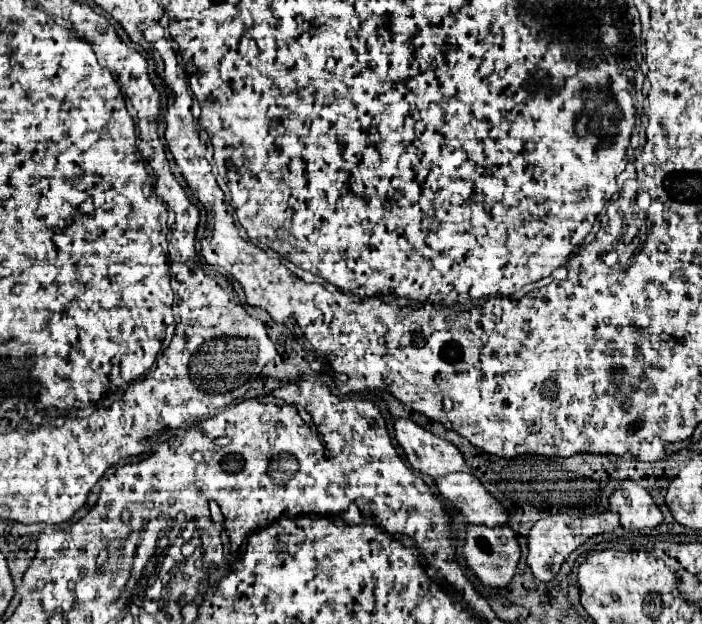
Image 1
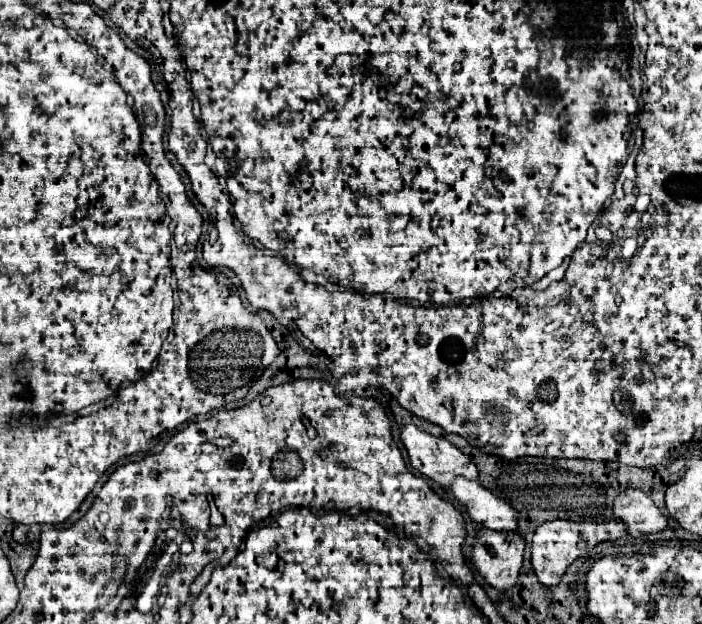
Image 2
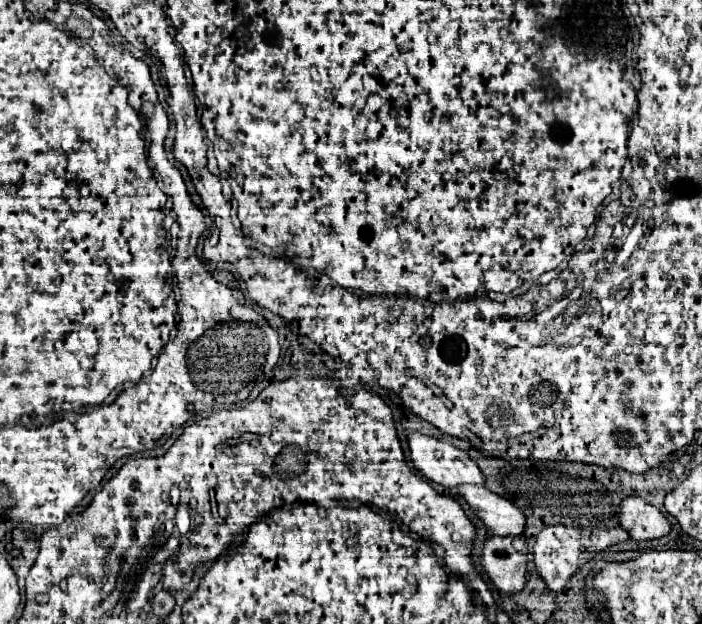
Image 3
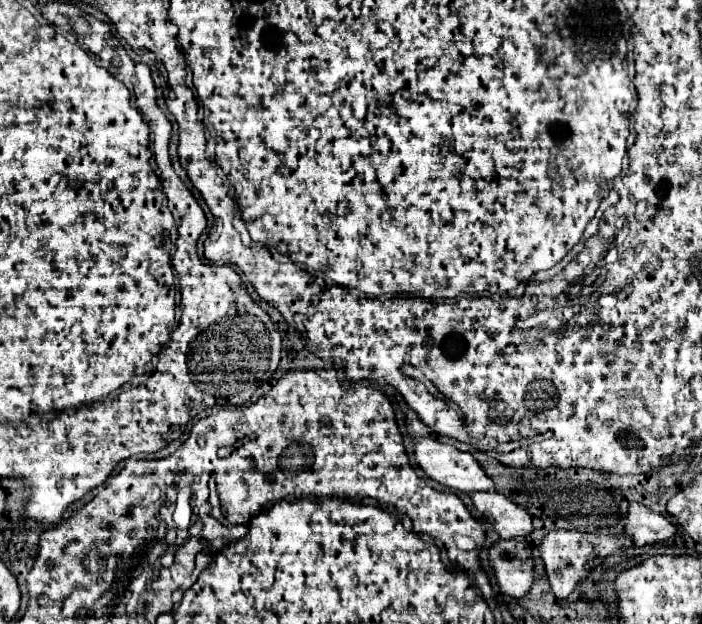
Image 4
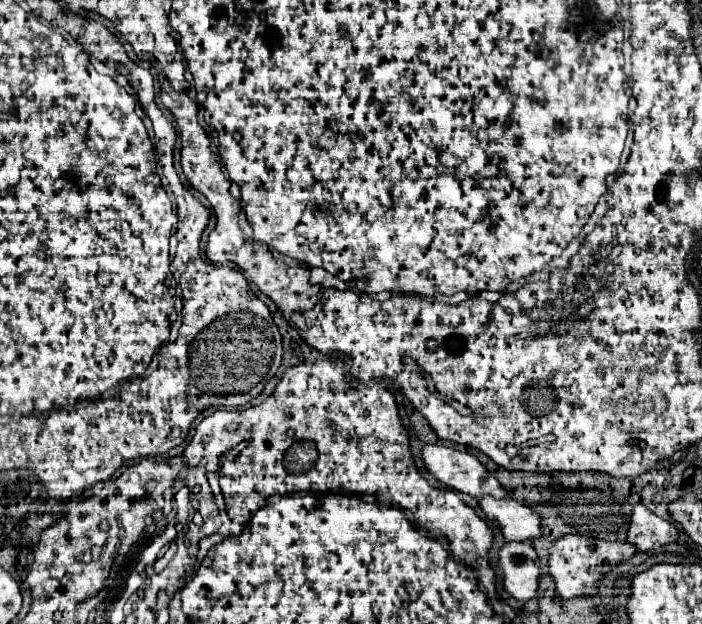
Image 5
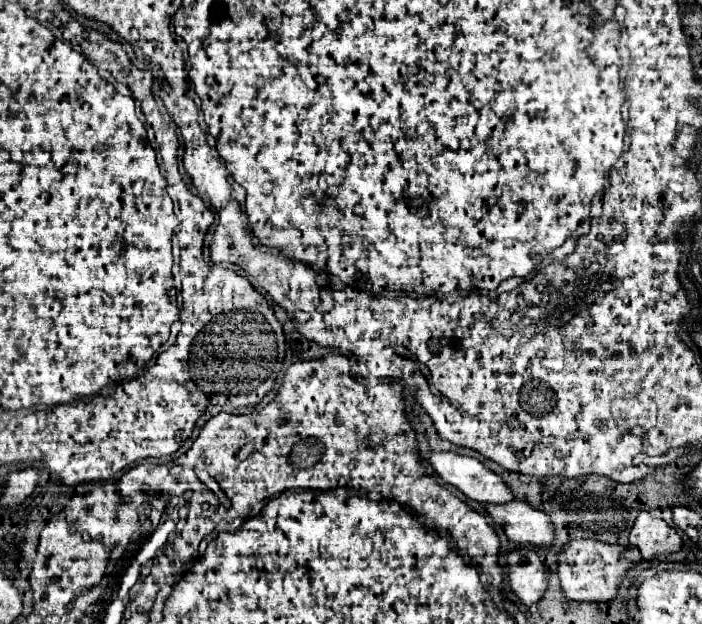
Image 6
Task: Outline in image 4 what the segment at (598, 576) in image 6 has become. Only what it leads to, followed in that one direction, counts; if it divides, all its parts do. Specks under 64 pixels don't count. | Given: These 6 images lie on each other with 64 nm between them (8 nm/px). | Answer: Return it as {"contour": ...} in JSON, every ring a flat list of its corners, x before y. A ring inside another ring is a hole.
{"contour":[[552,530,544,536,538,546,540,558,546,568,546,576,550,586,558,598,566,598,578,580,588,576,588,562,590,558,604,558,614,554,618,548,632,546,632,538,626,534,592,534,592,532,578,532,578,530]]}

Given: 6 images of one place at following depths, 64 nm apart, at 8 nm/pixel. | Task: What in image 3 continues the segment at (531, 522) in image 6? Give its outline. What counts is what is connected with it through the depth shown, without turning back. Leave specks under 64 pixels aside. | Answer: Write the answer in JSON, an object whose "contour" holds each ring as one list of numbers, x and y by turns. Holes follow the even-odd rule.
{"contour":[[460,484,456,490,468,502,474,516,478,516,492,534,498,536,522,534,524,514,512,502,476,484]]}

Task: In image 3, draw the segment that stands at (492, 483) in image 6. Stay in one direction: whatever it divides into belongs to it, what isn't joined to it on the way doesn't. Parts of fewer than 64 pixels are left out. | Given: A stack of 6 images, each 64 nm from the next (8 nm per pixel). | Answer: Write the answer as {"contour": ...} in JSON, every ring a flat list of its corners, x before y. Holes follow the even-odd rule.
{"contour":[[410,432,408,446,410,446,410,458,412,458,416,470,420,470,432,482,436,482,444,488,454,488,458,484,484,484,484,476,482,476,480,468,476,466,476,462,464,450,452,446,450,442,444,442,444,440,432,438,432,436,424,436,420,432]]}

